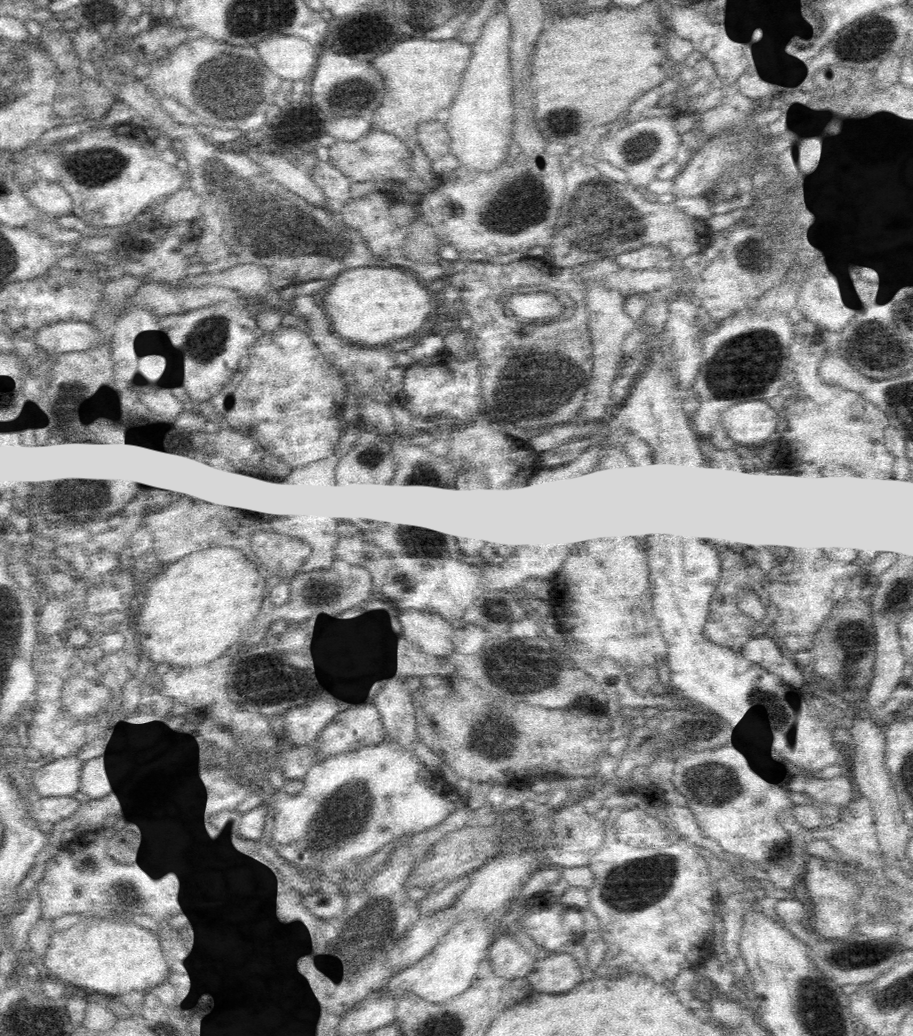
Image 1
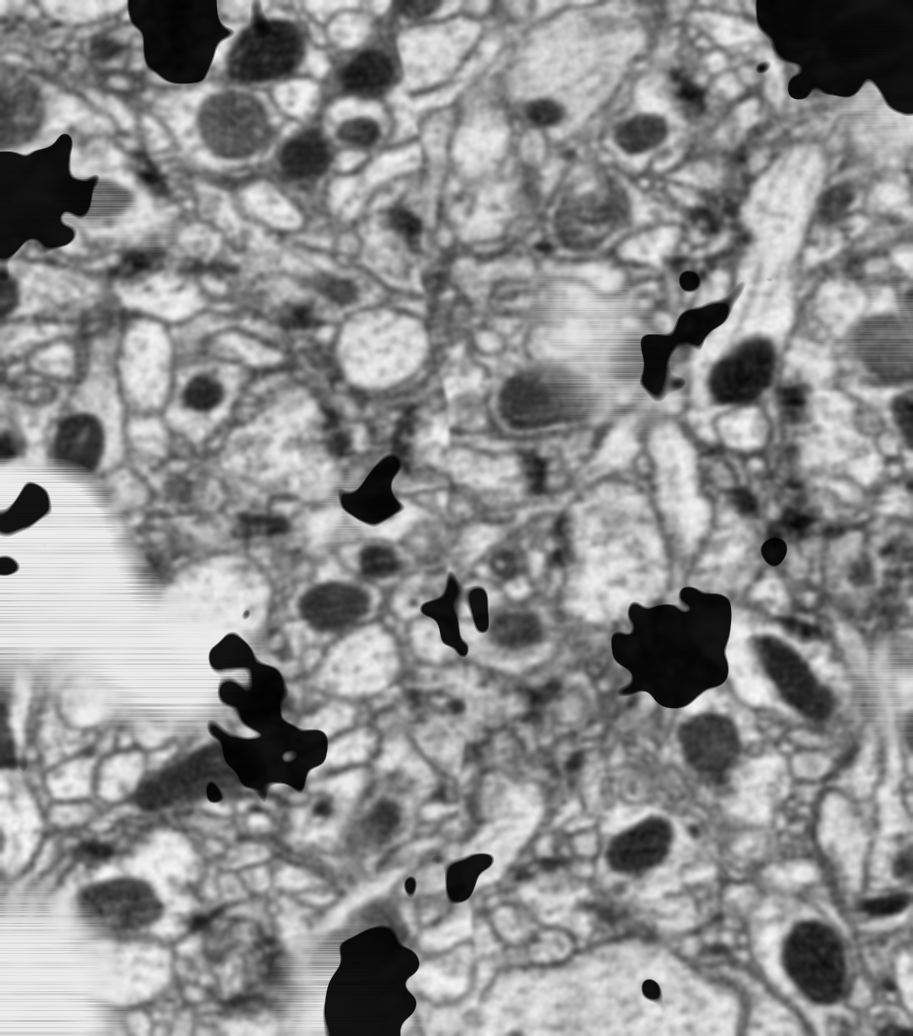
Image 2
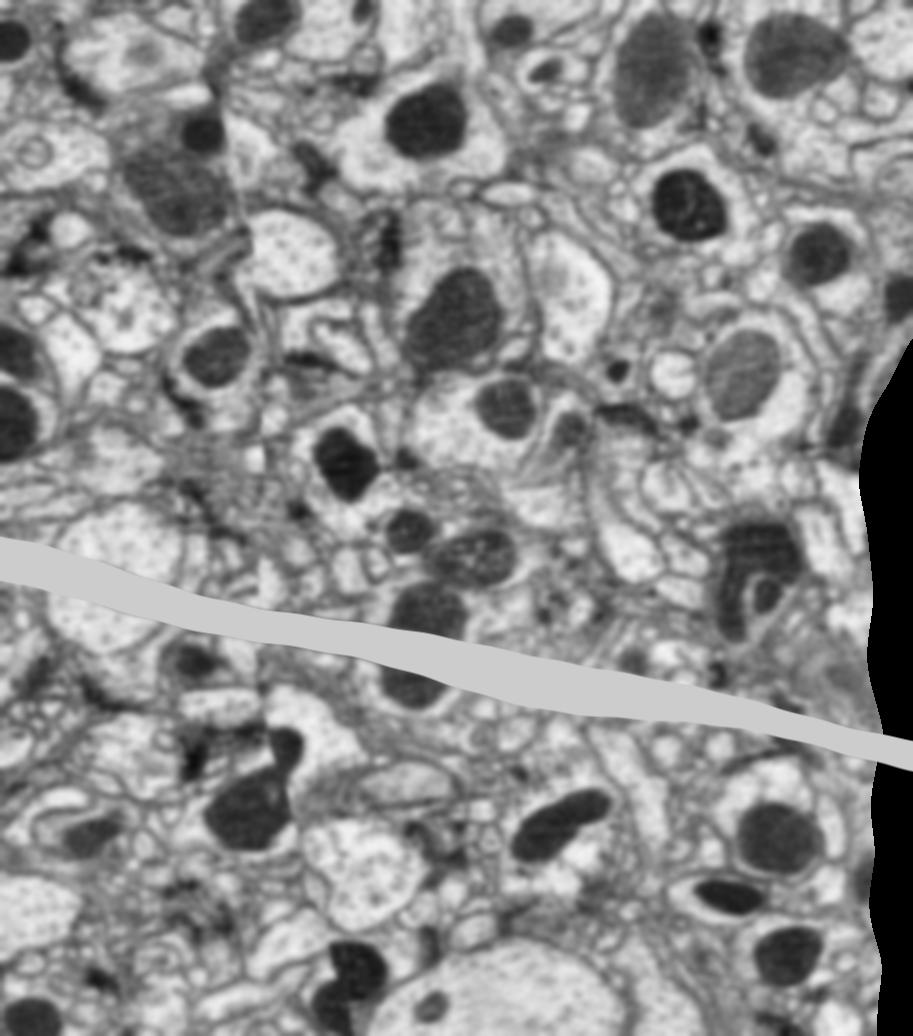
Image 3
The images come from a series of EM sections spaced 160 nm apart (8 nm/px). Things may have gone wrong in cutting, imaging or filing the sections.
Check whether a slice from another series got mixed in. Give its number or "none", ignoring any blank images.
none

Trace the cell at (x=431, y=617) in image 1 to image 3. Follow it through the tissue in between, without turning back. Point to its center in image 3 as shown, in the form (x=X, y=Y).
(x=346, y=562)

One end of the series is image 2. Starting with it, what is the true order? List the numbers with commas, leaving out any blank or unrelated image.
2, 1, 3

